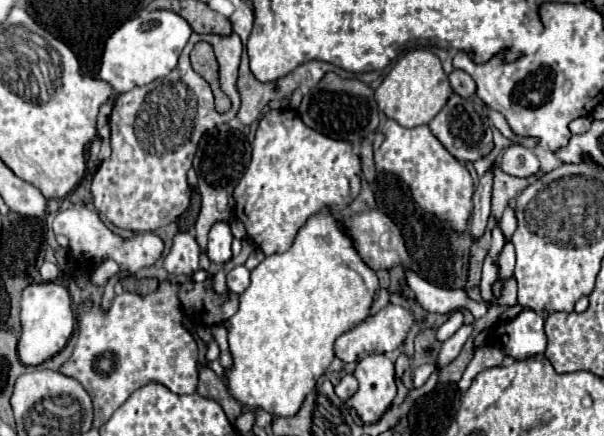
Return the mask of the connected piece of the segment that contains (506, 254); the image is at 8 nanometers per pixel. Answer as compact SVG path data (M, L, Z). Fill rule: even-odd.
M507 240L505 242L505 246L503 246L503 250L501 250L501 254L497 256L497 260L495 260L495 266L499 268L499 276L497 276L497 280L493 282L493 296L501 296L501 292L503 292L503 284L509 280L509 278L513 278L513 268L515 268L515 248L513 248L513 242L511 240Z

